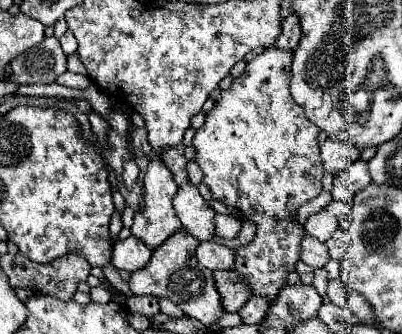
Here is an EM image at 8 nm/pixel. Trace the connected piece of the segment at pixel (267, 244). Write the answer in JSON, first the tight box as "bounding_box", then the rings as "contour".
{"bounding_box":[195,47,323,299],"contour":[[[269,47],[249,61],[245,73],[233,79],[231,87],[221,93],[215,107],[209,111],[203,129],[195,133],[197,163],[205,173],[205,183],[209,185],[213,197],[227,207],[237,207],[245,219],[257,225],[255,239],[247,247],[237,249],[235,271],[245,277],[253,293],[269,299],[277,297],[277,291],[285,285],[285,275],[295,269],[299,259],[299,243],[305,235],[303,227],[295,223],[295,215],[301,203],[321,193],[323,179],[323,163],[317,145],[319,129],[305,117],[301,105],[297,105],[289,93],[293,63],[291,55],[291,51]]]}

